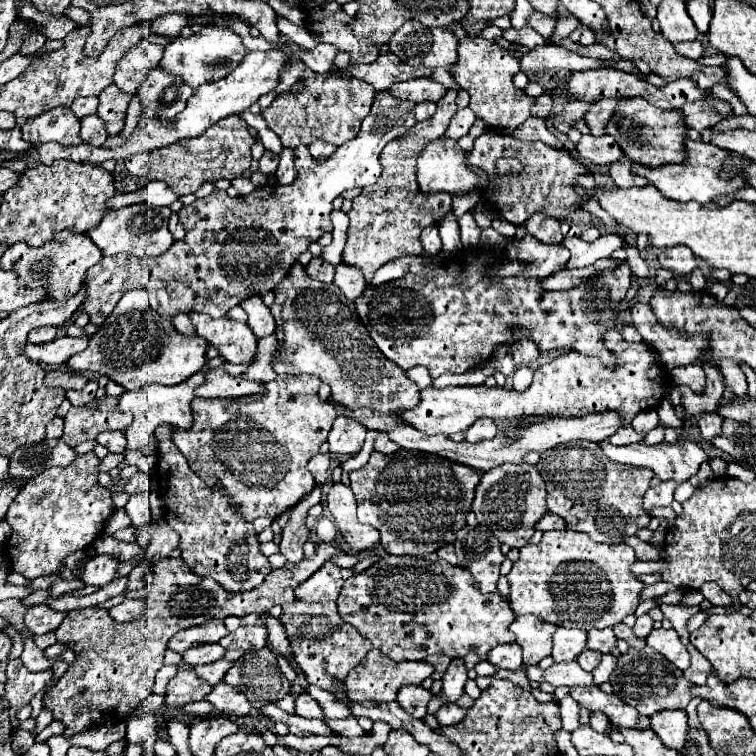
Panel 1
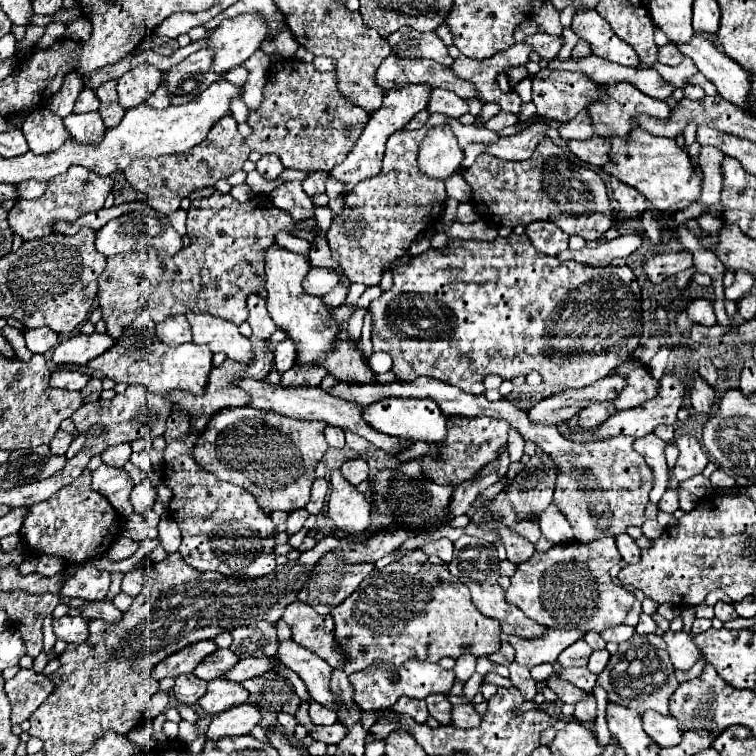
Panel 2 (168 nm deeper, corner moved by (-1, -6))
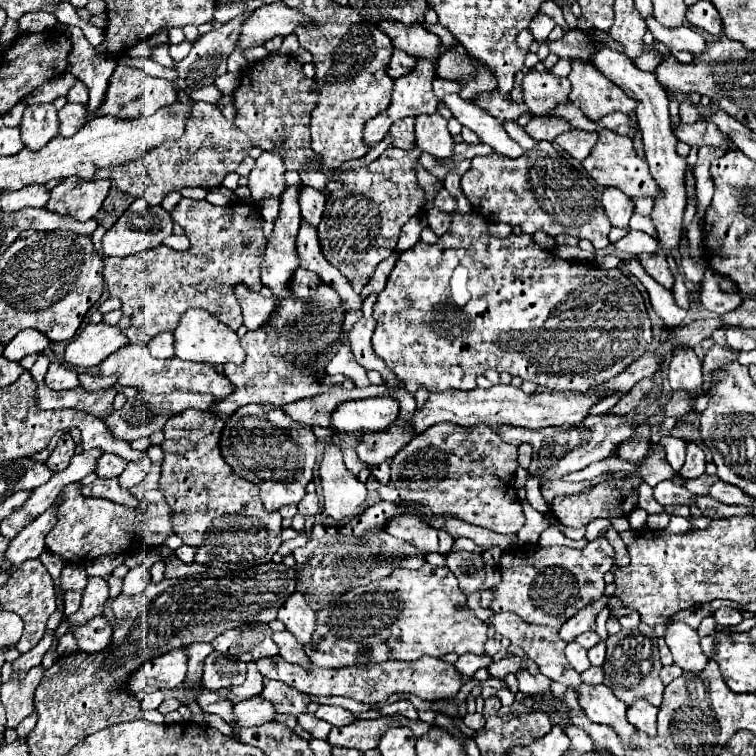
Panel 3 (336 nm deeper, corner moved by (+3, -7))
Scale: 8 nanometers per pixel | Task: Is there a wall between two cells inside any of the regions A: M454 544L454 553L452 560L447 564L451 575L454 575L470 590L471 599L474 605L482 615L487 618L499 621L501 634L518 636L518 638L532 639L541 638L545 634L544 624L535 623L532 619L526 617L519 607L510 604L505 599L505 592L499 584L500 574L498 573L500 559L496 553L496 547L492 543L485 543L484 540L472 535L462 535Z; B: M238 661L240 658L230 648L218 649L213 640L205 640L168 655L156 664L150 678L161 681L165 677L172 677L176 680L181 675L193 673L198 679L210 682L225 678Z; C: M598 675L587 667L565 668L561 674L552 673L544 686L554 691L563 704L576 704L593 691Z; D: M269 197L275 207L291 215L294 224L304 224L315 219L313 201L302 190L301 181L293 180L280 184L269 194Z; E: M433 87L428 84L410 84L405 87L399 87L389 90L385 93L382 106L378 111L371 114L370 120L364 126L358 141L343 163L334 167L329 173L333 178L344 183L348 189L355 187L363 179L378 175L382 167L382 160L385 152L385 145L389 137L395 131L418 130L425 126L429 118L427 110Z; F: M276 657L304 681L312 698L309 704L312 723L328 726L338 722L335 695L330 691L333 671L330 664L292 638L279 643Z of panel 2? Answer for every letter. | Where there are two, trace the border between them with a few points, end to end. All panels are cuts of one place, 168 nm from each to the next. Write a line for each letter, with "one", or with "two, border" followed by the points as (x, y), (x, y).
A: one
B: two, border (216, 647), (193, 669), (193, 672)
C: two, border (560, 675), (573, 684), (586, 692)
D: one
E: two, border (426, 110), (420, 110), (403, 129)
F: two, border (312, 700), (320, 702), (336, 712)

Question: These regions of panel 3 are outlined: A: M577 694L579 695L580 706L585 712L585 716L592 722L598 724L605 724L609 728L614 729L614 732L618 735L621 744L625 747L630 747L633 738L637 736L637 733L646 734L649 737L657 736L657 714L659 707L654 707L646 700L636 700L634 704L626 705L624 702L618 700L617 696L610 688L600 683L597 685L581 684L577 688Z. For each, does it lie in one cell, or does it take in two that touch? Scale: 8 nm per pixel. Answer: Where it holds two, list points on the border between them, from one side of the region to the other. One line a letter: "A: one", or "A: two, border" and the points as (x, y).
A: two, border (629, 705), (626, 709), (626, 718), (639, 732)

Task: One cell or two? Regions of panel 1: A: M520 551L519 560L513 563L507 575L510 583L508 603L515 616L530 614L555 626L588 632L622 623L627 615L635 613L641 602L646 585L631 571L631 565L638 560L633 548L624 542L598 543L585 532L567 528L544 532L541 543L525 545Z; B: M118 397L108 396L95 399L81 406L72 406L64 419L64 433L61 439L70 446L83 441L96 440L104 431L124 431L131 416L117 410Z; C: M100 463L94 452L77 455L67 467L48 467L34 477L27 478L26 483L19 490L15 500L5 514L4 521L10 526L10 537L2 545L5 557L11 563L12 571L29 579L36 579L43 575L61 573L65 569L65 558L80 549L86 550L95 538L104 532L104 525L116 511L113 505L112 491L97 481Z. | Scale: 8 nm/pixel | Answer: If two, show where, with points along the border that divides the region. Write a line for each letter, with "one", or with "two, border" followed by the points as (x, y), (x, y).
A: one
B: one
C: one

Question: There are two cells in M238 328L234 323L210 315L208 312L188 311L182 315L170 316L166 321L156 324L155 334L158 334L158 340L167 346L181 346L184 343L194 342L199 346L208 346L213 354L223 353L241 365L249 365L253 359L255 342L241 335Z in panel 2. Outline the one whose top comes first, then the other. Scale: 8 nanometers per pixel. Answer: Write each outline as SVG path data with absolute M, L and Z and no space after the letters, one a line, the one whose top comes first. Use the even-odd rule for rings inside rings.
M188 311L185 317L187 323L190 323L191 335L196 345L208 346L213 354L223 353L241 365L249 365L252 361L255 342L241 335L239 327L234 323L208 312Z
M185 314L170 316L166 321L156 324L155 334L167 346L181 346L193 342L190 323L187 323Z

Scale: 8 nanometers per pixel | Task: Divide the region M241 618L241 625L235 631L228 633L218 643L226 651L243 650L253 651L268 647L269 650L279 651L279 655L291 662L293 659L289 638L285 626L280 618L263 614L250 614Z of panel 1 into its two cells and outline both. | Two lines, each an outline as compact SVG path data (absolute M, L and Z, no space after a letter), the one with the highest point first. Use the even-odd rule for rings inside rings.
M268 612L258 614L258 617L261 617L261 620L265 623L266 632L268 632L266 646L269 650L279 651L279 655L281 655L283 659L286 659L287 662L291 662L293 656L289 638L287 637L285 626L281 623L280 618L274 617Z
M258 614L245 615L241 618L241 625L235 631L228 633L218 643L226 649L226 651L243 650L253 651L266 647L265 623L258 617Z

